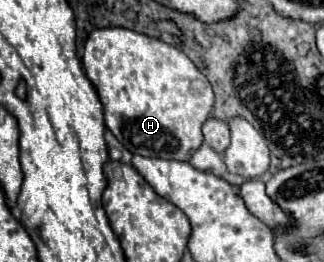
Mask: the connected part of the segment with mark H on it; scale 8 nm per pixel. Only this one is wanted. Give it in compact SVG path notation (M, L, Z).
M99 28L85 42L83 70L99 92L107 128L133 154L189 160L201 146L201 126L213 110L213 90L203 72L175 46L127 28Z

